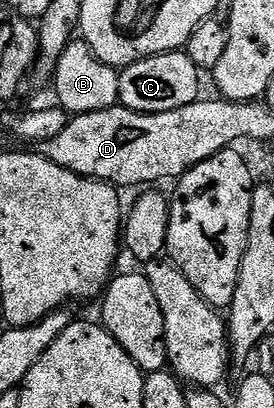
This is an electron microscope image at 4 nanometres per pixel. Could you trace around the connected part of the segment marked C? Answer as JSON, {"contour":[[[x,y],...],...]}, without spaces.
{"contour":[[[172,50],[169,54],[150,56],[120,70],[119,105],[143,114],[186,108],[186,104],[194,104],[201,97],[200,78],[202,71],[196,67],[194,60],[190,60],[186,52]]]}

